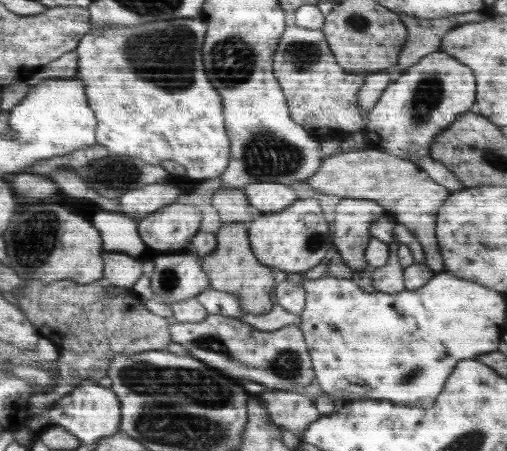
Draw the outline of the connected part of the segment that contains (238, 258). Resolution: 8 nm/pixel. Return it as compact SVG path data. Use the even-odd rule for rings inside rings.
M234 223L224 225L216 233L217 248L209 252L201 260L202 268L209 276L210 288L219 292L231 292L239 296L243 309L247 314L267 314L273 308L273 302L269 298L269 292L273 288L273 276L271 268L263 265L250 245L248 236L248 224Z

